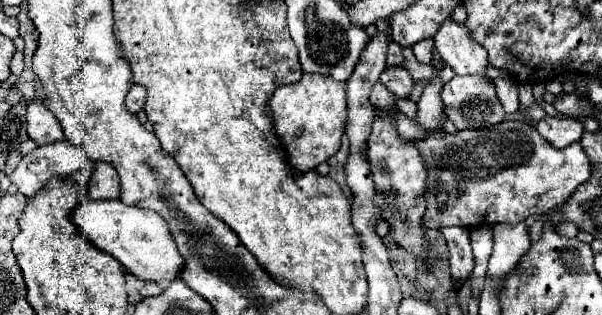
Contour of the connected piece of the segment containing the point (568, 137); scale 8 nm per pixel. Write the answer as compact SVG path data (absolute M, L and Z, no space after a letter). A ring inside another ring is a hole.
M547 116L537 124L537 132L555 148L565 148L577 142L583 134L583 126L575 118Z

